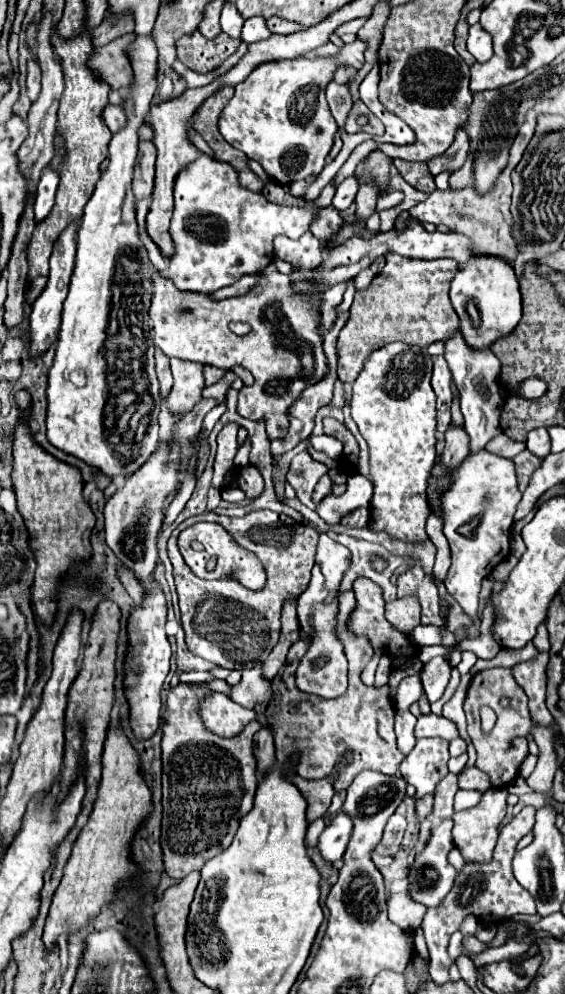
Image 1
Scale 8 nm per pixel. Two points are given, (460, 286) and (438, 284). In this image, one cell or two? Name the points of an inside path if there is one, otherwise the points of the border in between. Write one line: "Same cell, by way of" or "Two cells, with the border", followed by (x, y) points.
Two cells, with the border (458, 332), (460, 321), (453, 309), (453, 305), (451, 305), (450, 284), (461, 267)

